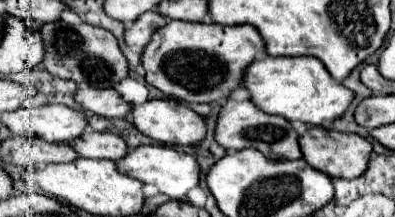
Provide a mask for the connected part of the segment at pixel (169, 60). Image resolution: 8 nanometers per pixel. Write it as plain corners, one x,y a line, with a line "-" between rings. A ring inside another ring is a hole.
168,21
144,47
142,67
146,69
146,83
164,95
184,103
214,103
226,99
232,89
238,89
244,67
264,53
264,39
248,25
224,27
218,23

